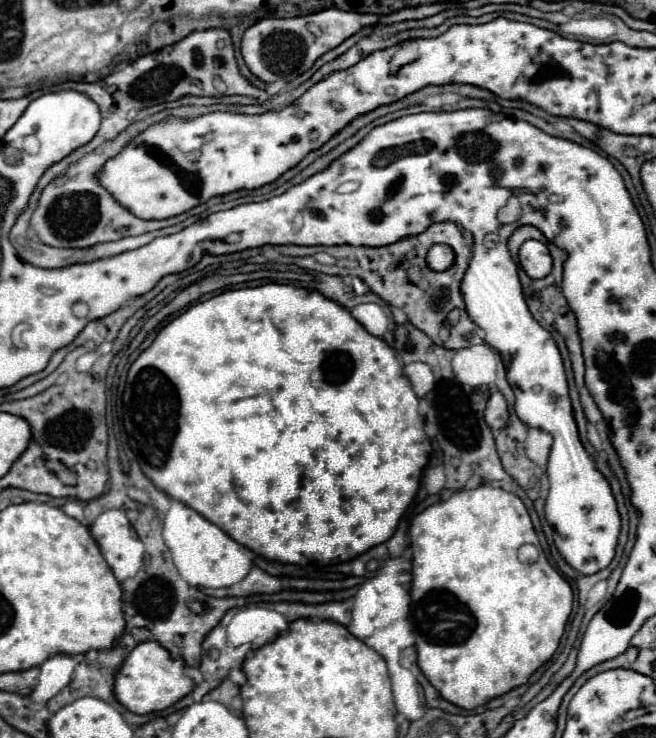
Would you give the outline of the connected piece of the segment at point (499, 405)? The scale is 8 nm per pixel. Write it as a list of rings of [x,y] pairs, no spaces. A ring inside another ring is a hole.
[[[493,392],[489,402],[487,402],[487,410],[485,410],[485,422],[493,432],[503,430],[509,424],[509,412],[507,412],[507,402],[501,396],[501,392]]]

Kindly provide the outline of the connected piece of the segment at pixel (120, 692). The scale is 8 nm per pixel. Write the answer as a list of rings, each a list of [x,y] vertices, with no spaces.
[[[141,642],[125,658],[121,670],[117,672],[115,696],[127,710],[135,714],[151,714],[173,706],[185,698],[185,694],[191,694],[193,686],[195,682],[185,674],[185,662],[181,662],[181,658],[169,654],[169,650],[165,650],[165,646],[159,642]]]

